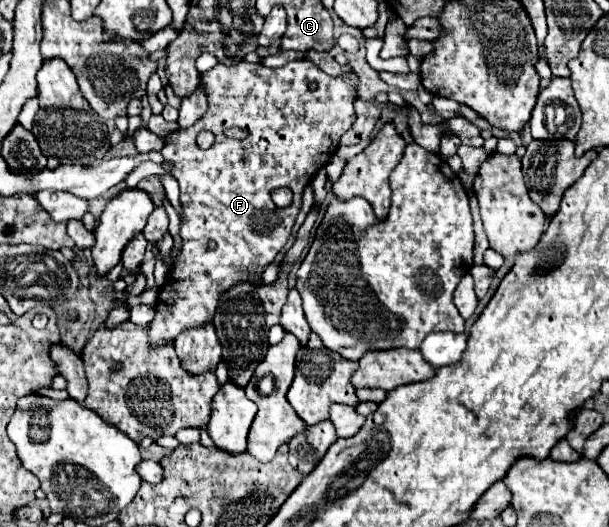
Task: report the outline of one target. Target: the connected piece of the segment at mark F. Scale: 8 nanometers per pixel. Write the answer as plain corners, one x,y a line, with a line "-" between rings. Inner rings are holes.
309,60
287,62
281,68
267,68
263,64
249,62
239,62
235,66
217,64
201,74
201,88
209,102
207,112
191,128
171,132
161,152
165,160
171,160
169,172
179,182
179,202
183,206
179,236
183,244
177,260
167,274
167,282
159,290
159,304
155,304
157,316
149,322
149,342
153,344
153,348
175,342
181,330
201,328
209,324
215,316
221,292
227,292
229,288
233,288
233,284
263,284
261,274
275,260
275,256
281,252
291,236
305,186
319,172
319,168
323,168
331,160
339,146
339,138
355,122
355,86
355,74
333,78
-
231,126
247,128
249,138
227,138
223,132
-
202,130
211,130
215,134
215,144
209,150
201,150
195,142
197,133
-
283,186
293,192
293,202
287,208
279,210
271,200
271,192
-
209,242
215,242
215,248
209,248

